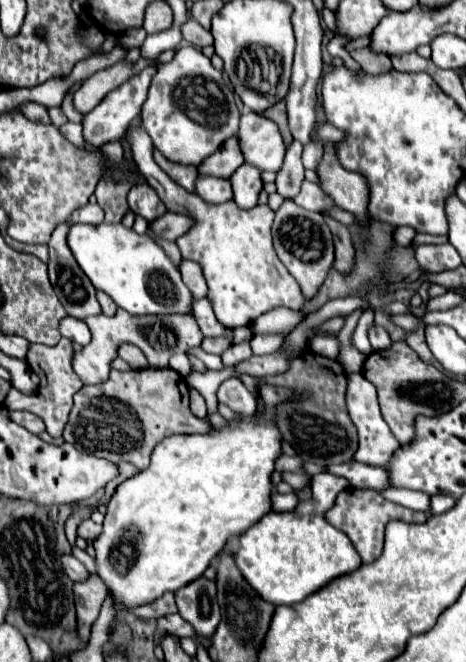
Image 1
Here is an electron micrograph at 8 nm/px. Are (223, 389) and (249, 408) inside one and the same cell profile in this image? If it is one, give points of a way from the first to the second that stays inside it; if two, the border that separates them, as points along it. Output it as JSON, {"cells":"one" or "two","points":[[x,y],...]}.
{"cells":"one","points":[[248,408]]}

